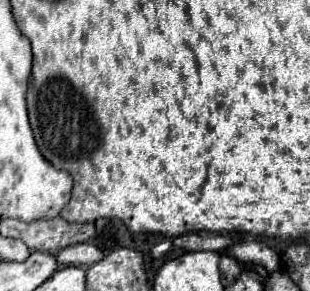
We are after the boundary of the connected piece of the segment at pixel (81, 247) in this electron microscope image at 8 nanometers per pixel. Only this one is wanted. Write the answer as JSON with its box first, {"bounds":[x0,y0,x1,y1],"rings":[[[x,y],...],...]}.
{"bounds":[55,244,103,266],"rings":[[[75,244],[59,252],[55,258],[61,266],[91,266],[99,262],[99,258],[103,258],[103,252],[91,244]]]}

